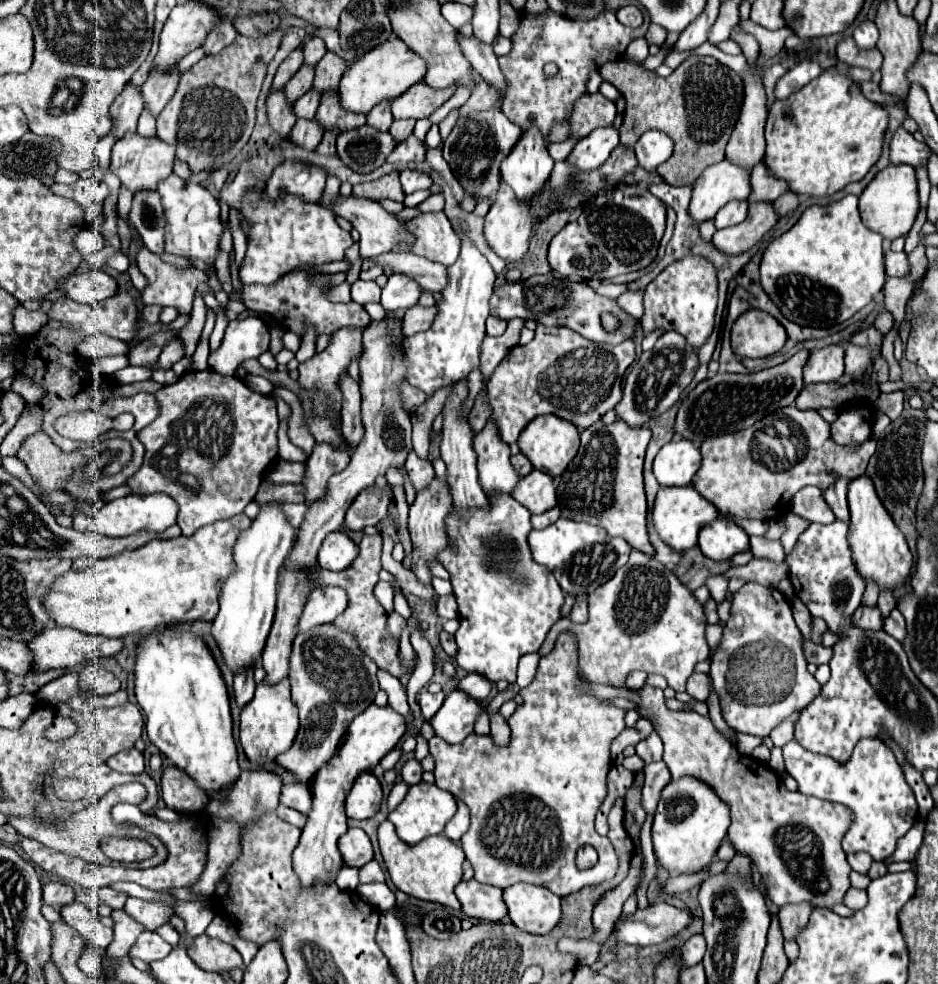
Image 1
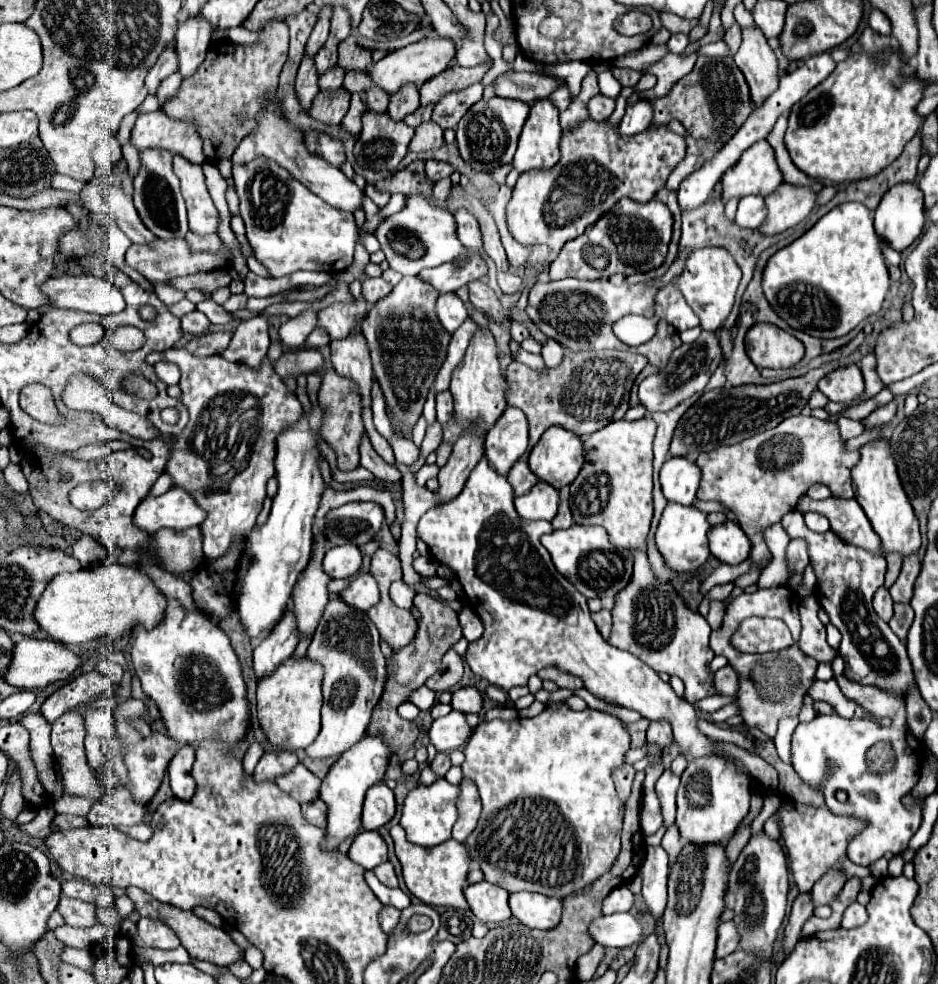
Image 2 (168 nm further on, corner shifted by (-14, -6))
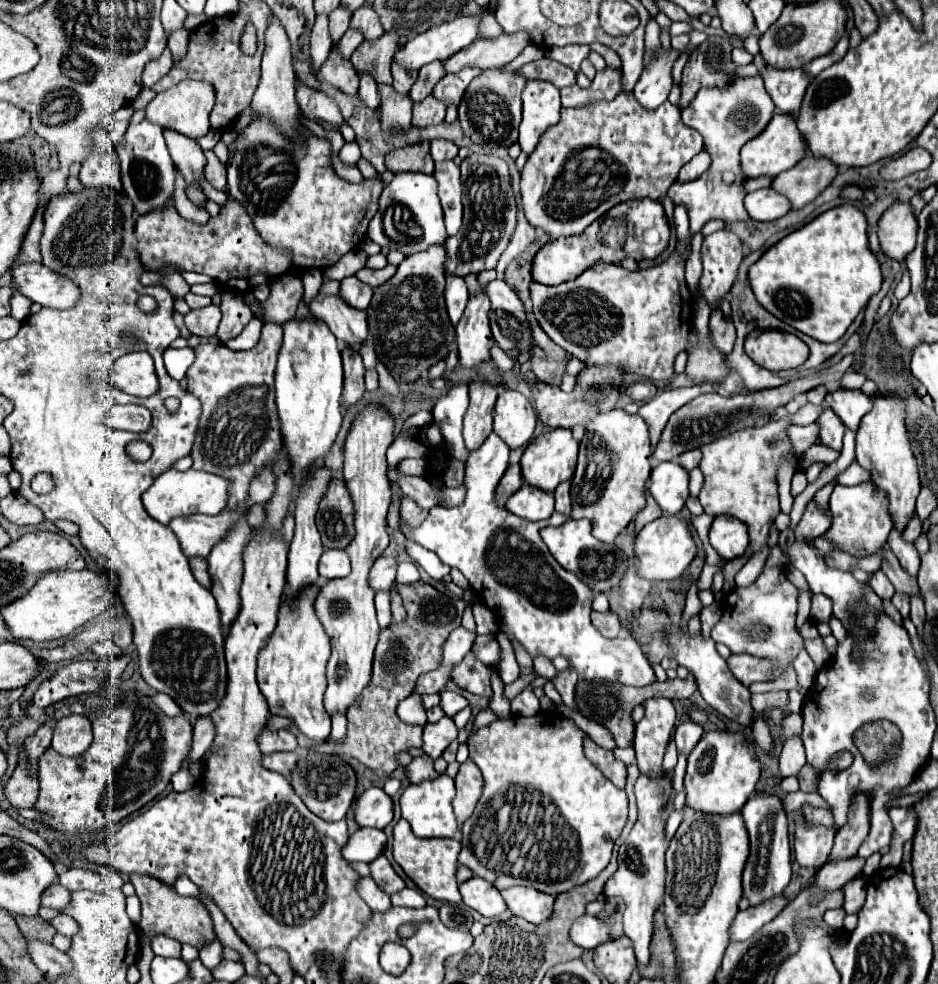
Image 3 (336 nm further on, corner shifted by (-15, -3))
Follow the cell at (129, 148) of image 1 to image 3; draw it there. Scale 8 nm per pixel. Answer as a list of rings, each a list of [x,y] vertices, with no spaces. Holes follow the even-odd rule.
[[[183,80],[179,86],[173,86],[165,92],[159,92],[147,106],[147,120],[163,126],[177,130],[189,138],[197,138],[207,134],[209,130],[209,114],[215,104],[215,90],[209,82],[203,80]]]

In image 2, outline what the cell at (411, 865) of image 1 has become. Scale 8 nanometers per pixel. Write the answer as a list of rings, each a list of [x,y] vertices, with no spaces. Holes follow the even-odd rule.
[[[392,825],[390,835],[394,839],[396,857],[402,865],[404,883],[414,897],[418,897],[422,903],[428,903],[428,905],[468,909],[468,901],[464,897],[464,887],[466,887],[466,879],[468,879],[470,853],[464,847],[464,843],[458,843],[456,839],[448,839],[448,841],[440,843],[438,847],[430,847],[430,849],[416,847],[406,841],[404,829],[400,825]]]

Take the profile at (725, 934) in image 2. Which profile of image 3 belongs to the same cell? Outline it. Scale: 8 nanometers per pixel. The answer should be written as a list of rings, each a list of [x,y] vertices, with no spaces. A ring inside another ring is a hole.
[[[781,894],[777,898],[769,898],[757,906],[751,906],[751,908],[739,912],[735,922],[731,924],[731,940],[739,942],[739,940],[751,938],[751,934],[755,934],[767,922],[771,922],[787,904],[789,904],[789,900]]]

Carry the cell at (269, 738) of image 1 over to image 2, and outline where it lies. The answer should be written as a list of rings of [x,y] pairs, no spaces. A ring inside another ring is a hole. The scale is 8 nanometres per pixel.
[[[288,657],[282,669],[276,669],[270,677],[258,681],[258,723],[266,739],[280,749],[298,751],[314,743],[320,731],[320,707],[322,707],[322,667],[318,663]]]

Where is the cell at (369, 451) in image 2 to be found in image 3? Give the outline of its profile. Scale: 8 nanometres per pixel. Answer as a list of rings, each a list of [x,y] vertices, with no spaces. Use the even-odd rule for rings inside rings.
[[[397,468],[389,470],[389,478],[393,482],[399,482],[401,490],[409,496],[413,496],[421,506],[425,506],[425,510],[433,508],[439,504],[439,498],[437,498],[437,492],[443,488],[443,486],[435,486],[431,482],[427,482],[425,478],[417,478],[417,476],[401,476],[397,472]]]

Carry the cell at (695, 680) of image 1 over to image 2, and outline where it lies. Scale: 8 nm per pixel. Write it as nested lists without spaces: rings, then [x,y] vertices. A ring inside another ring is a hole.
[[[728,665],[714,673],[714,689],[718,695],[726,695],[726,697],[734,697],[734,693],[738,691],[736,673],[728,669]]]

